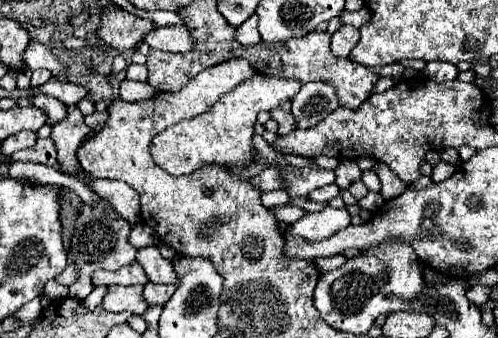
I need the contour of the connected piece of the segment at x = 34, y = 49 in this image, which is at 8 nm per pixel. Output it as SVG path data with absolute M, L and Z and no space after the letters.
M32 40L26 54L24 54L24 64L28 70L38 70L38 68L46 68L52 78L56 78L61 82L65 82L67 75L64 72L64 64L46 48L43 44L36 40Z

